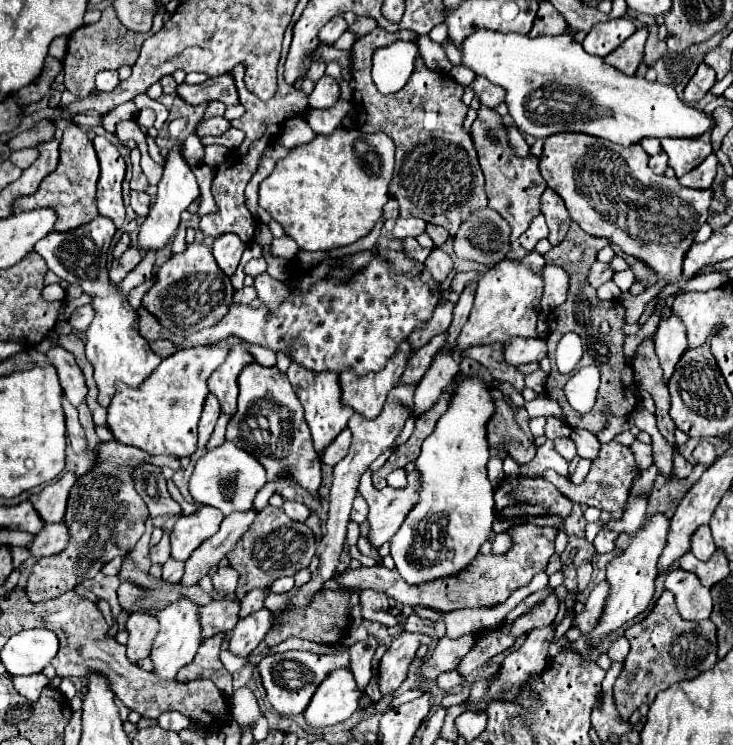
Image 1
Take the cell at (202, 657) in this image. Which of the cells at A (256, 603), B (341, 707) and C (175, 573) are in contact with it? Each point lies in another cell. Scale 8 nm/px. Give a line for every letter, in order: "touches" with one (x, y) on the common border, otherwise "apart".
A: apart
B: apart
C: apart

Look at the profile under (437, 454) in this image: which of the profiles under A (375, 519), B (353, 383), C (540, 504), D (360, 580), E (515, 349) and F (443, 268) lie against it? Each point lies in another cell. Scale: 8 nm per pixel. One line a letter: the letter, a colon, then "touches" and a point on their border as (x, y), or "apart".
A: touches (412, 507)
B: apart
C: touches (495, 502)
D: touches (435, 580)
E: apart
F: apart

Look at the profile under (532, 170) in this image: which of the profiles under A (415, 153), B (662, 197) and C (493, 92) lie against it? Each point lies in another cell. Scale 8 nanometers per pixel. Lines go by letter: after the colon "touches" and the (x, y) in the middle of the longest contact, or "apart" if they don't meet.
A: touches (481, 168)
B: touches (541, 172)
C: touches (488, 105)

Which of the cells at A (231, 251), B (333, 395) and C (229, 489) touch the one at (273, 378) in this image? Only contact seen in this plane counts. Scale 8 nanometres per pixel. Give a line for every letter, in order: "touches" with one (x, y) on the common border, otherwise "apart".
A: apart
B: touches (304, 414)
C: touches (251, 455)

